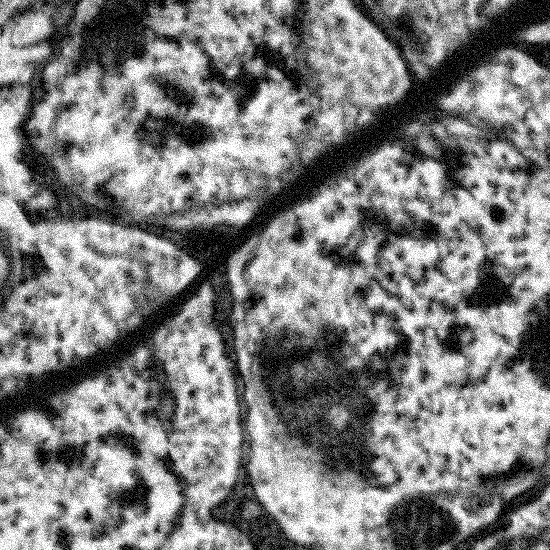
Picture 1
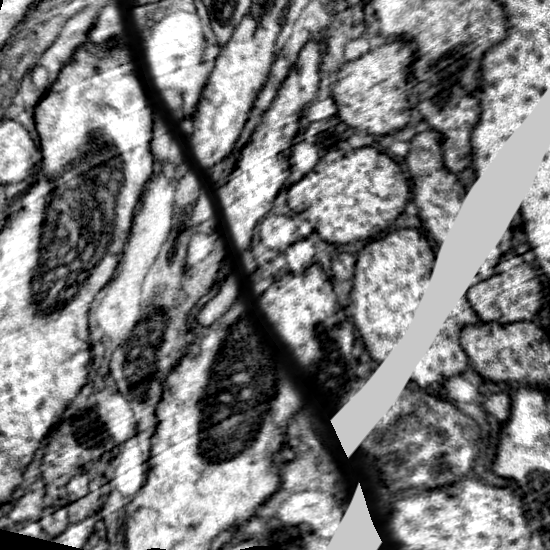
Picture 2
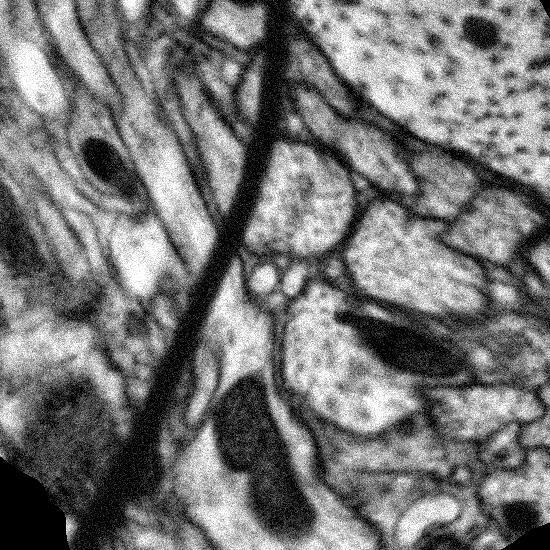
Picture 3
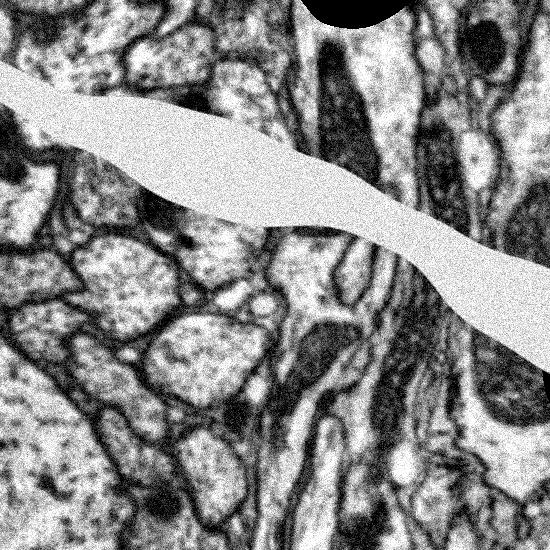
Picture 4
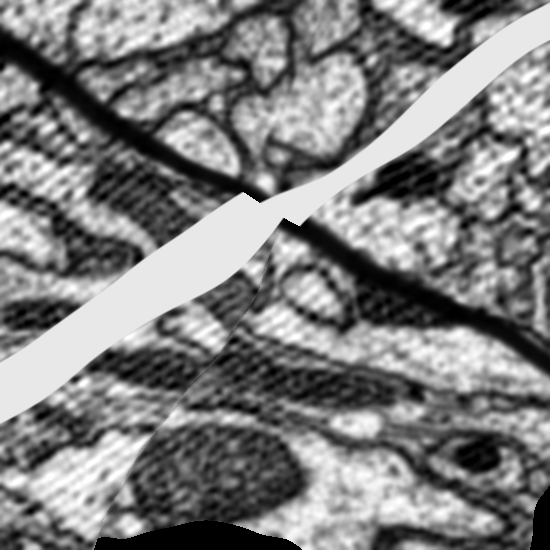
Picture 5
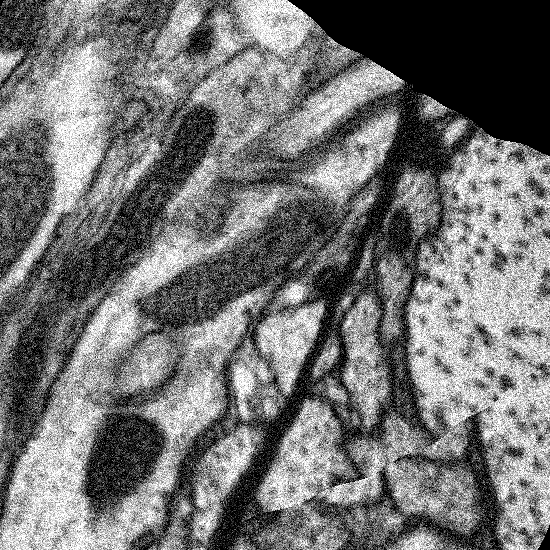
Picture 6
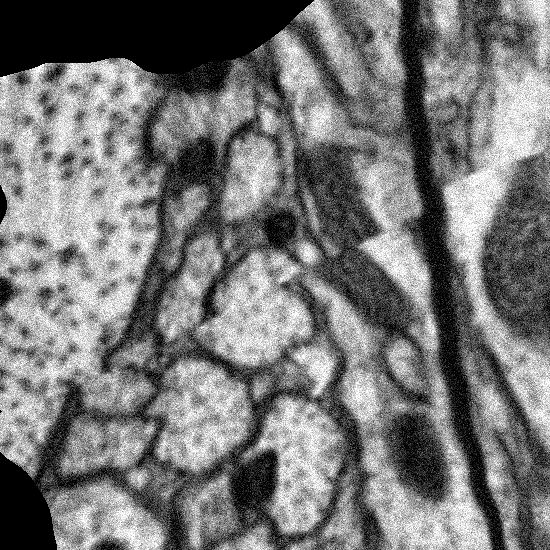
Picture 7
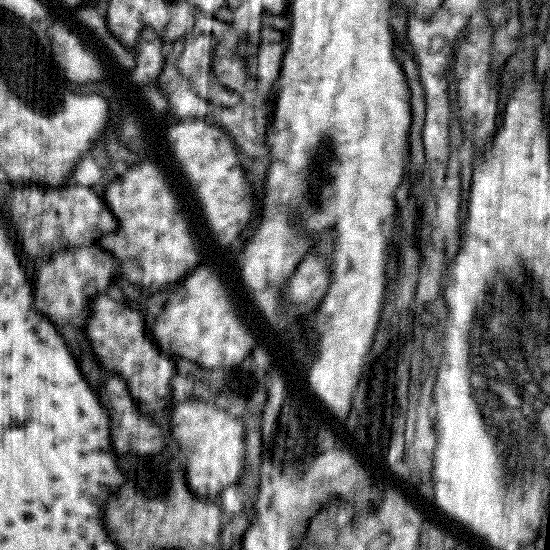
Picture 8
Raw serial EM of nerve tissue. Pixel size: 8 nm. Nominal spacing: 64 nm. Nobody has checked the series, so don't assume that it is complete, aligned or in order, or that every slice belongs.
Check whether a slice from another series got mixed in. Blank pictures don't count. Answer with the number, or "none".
1

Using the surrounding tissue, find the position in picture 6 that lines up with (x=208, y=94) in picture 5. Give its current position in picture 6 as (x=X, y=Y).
(x=348, y=388)

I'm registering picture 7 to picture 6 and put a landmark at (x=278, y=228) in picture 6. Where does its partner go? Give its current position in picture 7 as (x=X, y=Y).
(x=341, y=195)

